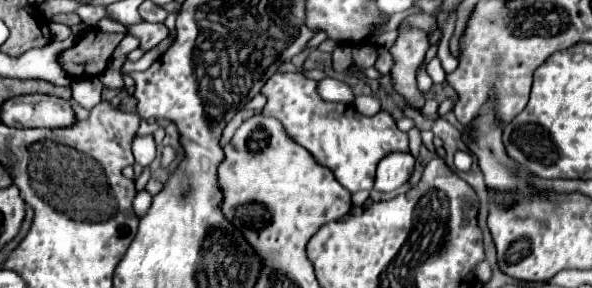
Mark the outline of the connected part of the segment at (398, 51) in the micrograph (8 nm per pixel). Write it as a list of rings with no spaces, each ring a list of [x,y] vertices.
[[[407,30],[407,32],[399,32],[399,38],[395,42],[395,46],[391,48],[395,66],[393,66],[393,80],[395,80],[395,88],[415,106],[423,106],[423,98],[421,92],[417,88],[415,82],[415,72],[419,68],[419,64],[425,58],[425,52],[429,48],[427,42],[427,34],[423,34],[423,30]]]

